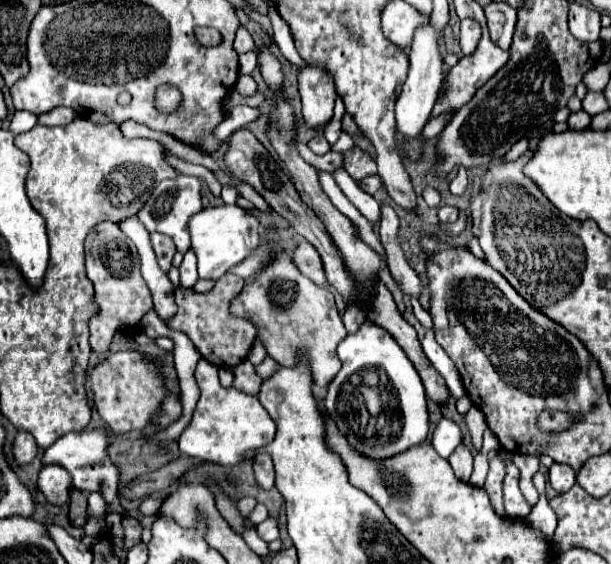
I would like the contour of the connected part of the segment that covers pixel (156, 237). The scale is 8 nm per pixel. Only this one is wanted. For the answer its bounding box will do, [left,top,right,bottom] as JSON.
[152,234,176,270]

